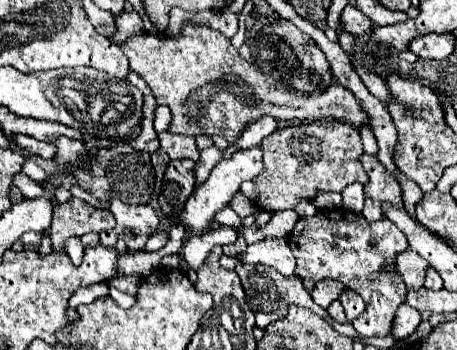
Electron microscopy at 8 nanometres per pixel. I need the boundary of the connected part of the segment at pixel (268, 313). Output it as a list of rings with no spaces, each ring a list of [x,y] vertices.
[[[238,265],[238,267],[236,267],[236,273],[238,273],[240,279],[242,279],[242,287],[244,287],[244,291],[246,291],[246,301],[250,303],[250,309],[252,309],[254,315],[256,315],[256,325],[258,325],[258,327],[264,329],[264,327],[270,325],[272,321],[282,319],[282,317],[286,315],[286,307],[288,307],[290,303],[308,307],[308,309],[312,309],[316,315],[320,315],[324,321],[328,321],[328,323],[332,321],[332,317],[328,315],[328,311],[322,309],[322,307],[318,307],[318,305],[314,303],[314,299],[310,299],[310,293],[306,293],[306,289],[304,289],[304,285],[302,285],[302,279],[298,279],[298,277],[284,277],[282,273],[274,271],[272,267],[262,267],[262,265],[258,265],[258,267]]]

